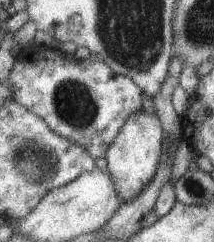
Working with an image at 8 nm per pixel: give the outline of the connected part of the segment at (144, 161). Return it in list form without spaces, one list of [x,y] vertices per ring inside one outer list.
[[[138,108],[117,131],[104,157],[107,161],[107,170],[115,183],[118,195],[125,202],[140,193],[141,187],[152,179],[161,158],[161,143],[163,142],[163,127],[156,113],[148,113]]]

